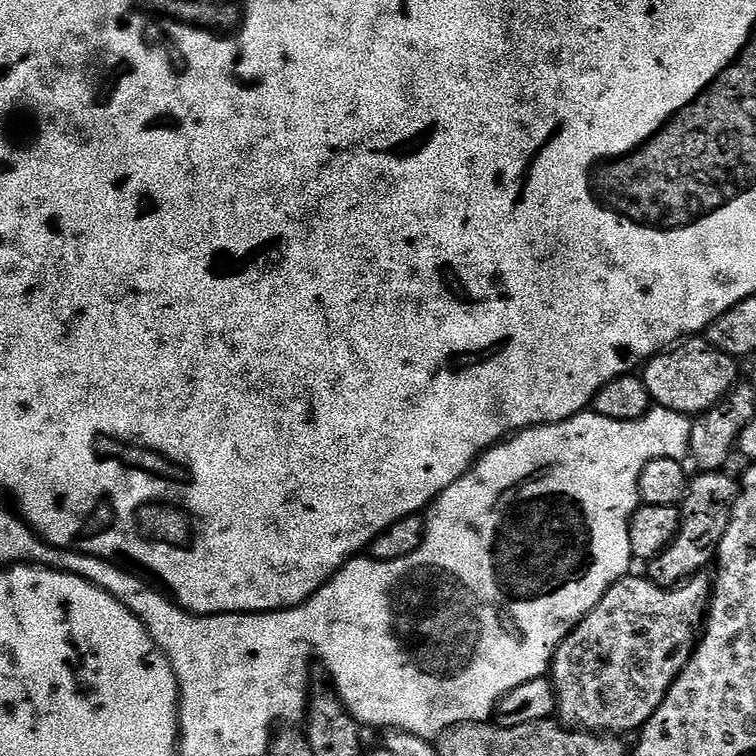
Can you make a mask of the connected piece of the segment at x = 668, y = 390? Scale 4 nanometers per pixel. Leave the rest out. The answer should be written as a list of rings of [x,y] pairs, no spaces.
[[[689,338],[653,356],[643,365],[642,379],[653,405],[695,418],[713,408],[731,388],[736,387],[736,364],[733,357],[711,347],[707,339]]]

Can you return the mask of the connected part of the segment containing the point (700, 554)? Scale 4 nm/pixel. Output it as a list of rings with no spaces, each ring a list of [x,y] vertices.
[[[727,471],[700,472],[689,479],[684,499],[679,505],[681,514],[678,534],[662,550],[662,554],[647,561],[647,579],[653,580],[659,588],[675,588],[693,576],[699,576],[704,568],[713,563],[716,551],[720,548],[722,534],[726,534],[726,526],[730,522],[730,514],[734,510],[734,502],[740,493],[739,483],[727,476]]]

